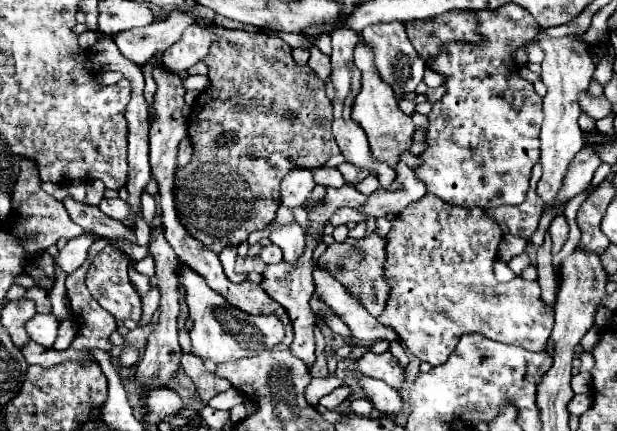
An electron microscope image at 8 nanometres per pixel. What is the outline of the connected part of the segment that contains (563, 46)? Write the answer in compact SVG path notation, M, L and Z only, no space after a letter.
M544 30L538 32L538 44L544 50L544 62L542 62L542 80L548 88L548 94L544 96L544 122L542 122L542 168L544 176L538 182L538 192L544 204L550 208L554 206L556 192L560 190L560 180L564 178L564 172L568 170L568 164L572 162L572 156L582 148L584 136L578 126L580 106L578 106L578 94L584 92L592 80L594 64L588 52L588 44L574 40L572 36L566 38L548 38Z

